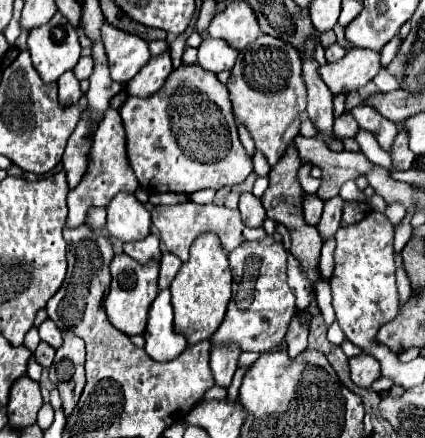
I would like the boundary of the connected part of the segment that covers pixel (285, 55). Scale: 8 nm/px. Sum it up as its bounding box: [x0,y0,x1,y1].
[227,34,307,168]

